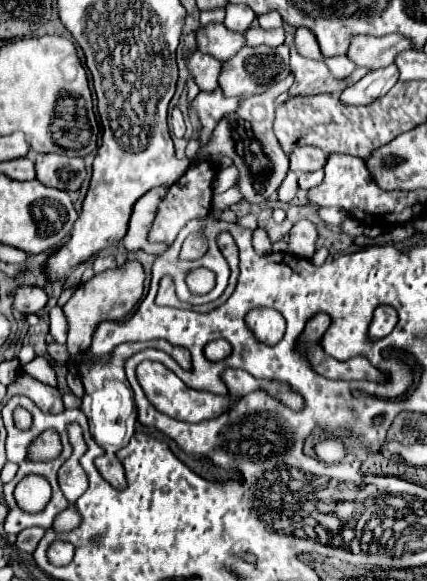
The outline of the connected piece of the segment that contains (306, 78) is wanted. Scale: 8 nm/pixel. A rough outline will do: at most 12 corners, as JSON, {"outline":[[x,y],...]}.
{"outline":[[283,23],[295,83],[289,95],[341,93],[359,81],[359,67],[335,83],[323,61],[297,55],[295,30]]}

